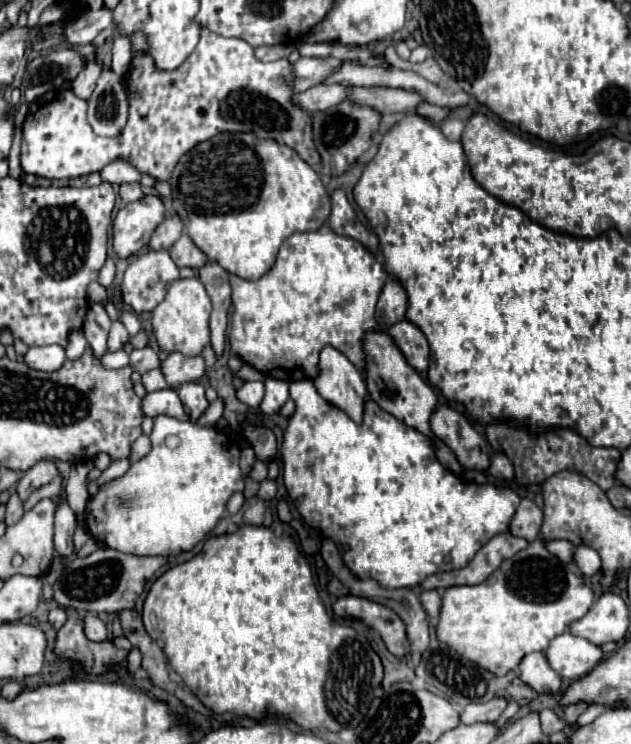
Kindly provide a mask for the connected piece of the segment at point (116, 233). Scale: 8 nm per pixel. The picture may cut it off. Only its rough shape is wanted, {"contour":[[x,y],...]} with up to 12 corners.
{"contour":[[153,195],[127,203],[113,221],[113,247],[127,259],[163,221]]}

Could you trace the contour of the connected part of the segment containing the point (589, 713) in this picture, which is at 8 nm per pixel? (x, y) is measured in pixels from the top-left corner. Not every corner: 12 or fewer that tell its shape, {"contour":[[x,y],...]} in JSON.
{"contour":[[591,705],[575,722],[575,726],[591,724],[605,705]]}

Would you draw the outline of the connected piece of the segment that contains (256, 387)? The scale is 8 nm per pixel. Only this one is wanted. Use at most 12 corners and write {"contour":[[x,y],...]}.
{"contour":[[247,381],[237,397],[250,407],[258,407],[264,397],[263,381]]}

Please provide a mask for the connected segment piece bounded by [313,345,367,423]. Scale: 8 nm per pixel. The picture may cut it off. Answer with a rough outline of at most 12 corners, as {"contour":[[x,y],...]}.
{"contour":[[323,347],[313,385],[361,423],[367,387],[357,367]]}

